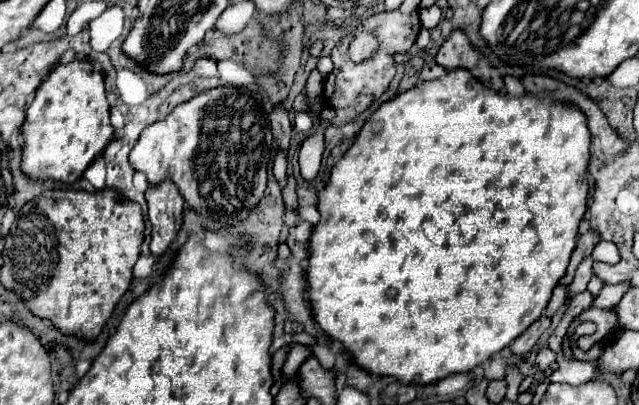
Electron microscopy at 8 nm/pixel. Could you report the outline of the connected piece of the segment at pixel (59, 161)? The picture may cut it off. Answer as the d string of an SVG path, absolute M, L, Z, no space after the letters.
M78 58L68 64L58 64L40 82L36 98L26 110L22 124L26 138L22 172L34 180L54 178L64 184L76 182L114 134L108 116L110 104L106 100L102 72L94 70L92 62Z

